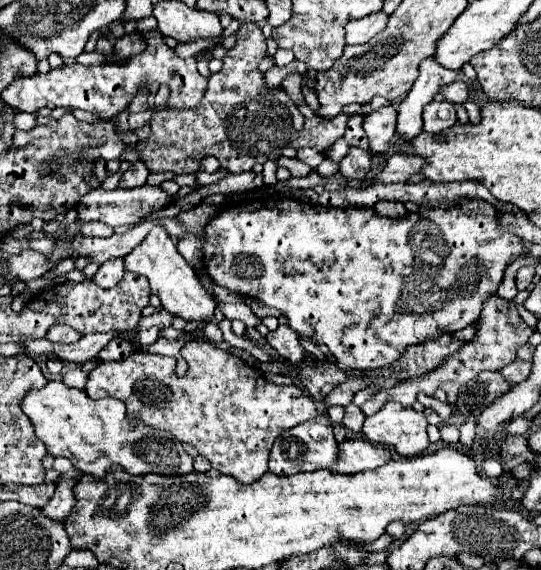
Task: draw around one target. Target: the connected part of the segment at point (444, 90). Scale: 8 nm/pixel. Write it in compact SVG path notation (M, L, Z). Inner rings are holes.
M457 80L453 84L441 86L441 94L451 104L457 104L457 102L465 102L469 98L469 88L467 88L467 84L463 80Z

